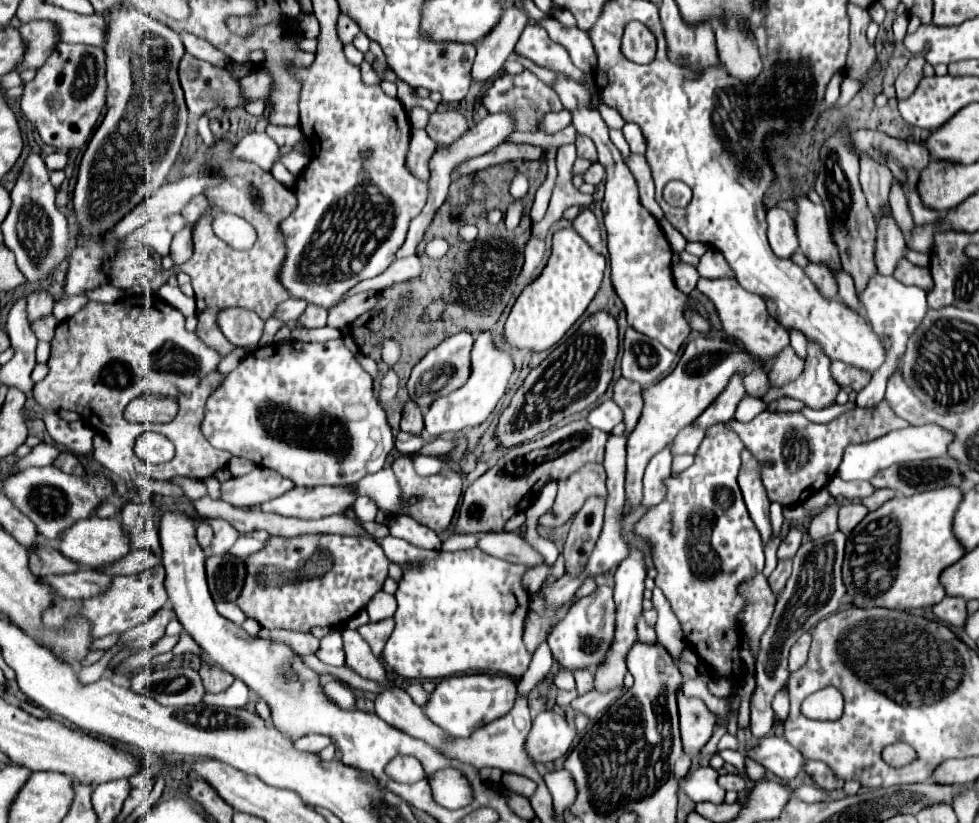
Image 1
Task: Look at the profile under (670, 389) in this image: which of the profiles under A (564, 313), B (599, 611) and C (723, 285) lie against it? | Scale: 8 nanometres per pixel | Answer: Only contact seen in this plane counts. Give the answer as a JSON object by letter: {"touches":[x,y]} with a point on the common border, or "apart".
{"A":"apart","B":"apart","C":{"touches":[748,352]}}

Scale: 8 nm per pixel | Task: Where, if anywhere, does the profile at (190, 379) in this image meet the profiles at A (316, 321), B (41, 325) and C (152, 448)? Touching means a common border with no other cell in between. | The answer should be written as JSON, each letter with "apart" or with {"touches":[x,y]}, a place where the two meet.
{"A":"apart","B":{"touches":[54,334]},"C":{"touches":[163,435]}}

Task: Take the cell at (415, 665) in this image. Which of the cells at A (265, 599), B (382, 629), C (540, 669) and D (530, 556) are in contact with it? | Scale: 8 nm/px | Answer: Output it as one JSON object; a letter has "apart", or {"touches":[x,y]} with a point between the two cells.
{"A":{"touches":[383,550]},"B":{"touches":[390,635]},"C":{"touches":[527,668]},"D":{"touches":[501,558]}}

